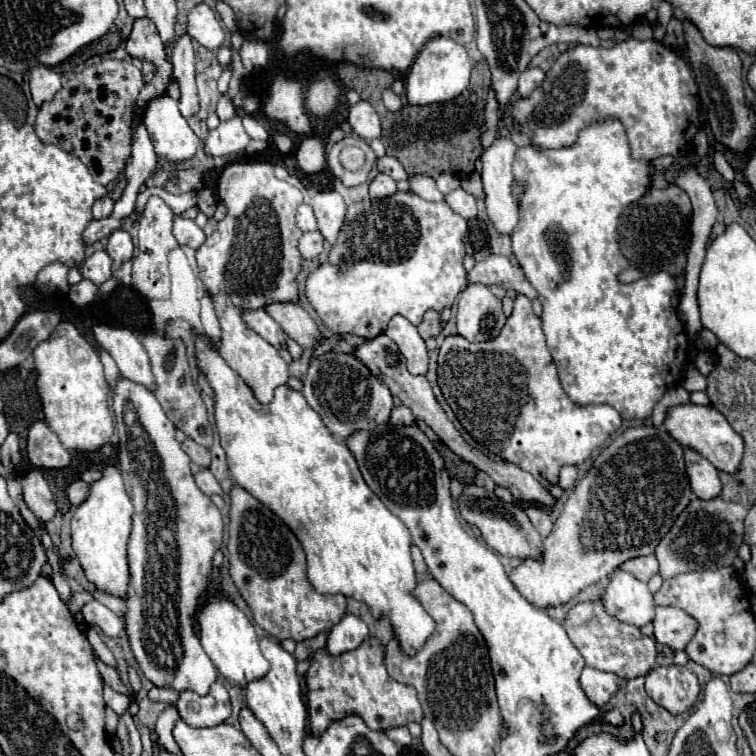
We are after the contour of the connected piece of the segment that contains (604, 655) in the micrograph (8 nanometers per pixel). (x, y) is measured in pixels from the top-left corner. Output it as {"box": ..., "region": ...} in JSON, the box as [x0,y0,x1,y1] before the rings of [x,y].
{"box":[563,601,657,681],"region":[[[599,601],[577,603],[575,607],[571,607],[571,611],[563,621],[563,627],[569,639],[573,641],[573,645],[577,645],[579,653],[585,657],[585,663],[589,667],[617,673],[623,681],[631,681],[639,675],[647,675],[655,667],[657,649],[653,637],[645,637],[637,627],[621,623],[619,619],[611,617],[609,613],[605,613]]]}

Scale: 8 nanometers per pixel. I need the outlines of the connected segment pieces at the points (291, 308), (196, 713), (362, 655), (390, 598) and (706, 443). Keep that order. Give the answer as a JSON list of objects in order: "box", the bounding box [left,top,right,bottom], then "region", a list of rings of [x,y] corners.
[{"box":[265,303,321,347],"region":[[[297,303],[265,305],[265,313],[269,313],[281,325],[281,329],[285,329],[285,333],[301,347],[319,345],[321,333],[317,329],[317,323]]]},{"box":[175,681,231,727],"region":[[[219,681],[211,685],[211,691],[205,697],[193,691],[183,691],[175,705],[181,719],[191,727],[219,725],[231,715],[229,695]]]},{"box":[305,637,423,737],"region":[[[367,637],[357,649],[341,653],[337,657],[329,655],[325,649],[321,653],[315,653],[311,657],[311,667],[305,673],[305,683],[307,683],[307,711],[309,711],[309,727],[315,737],[319,737],[333,721],[339,721],[341,717],[347,715],[357,715],[369,725],[373,731],[387,731],[391,727],[401,727],[407,725],[409,721],[421,721],[423,719],[423,709],[417,699],[417,693],[413,687],[397,683],[391,679],[385,671],[383,665],[383,649],[375,637]]]},{"box":[197,337,435,657],"region":[[[197,337],[197,367],[199,371],[203,371],[207,375],[207,381],[211,383],[213,391],[215,391],[215,423],[217,423],[217,431],[219,431],[219,437],[221,437],[221,447],[225,449],[227,457],[229,457],[229,469],[235,477],[235,481],[247,489],[253,497],[257,497],[265,507],[269,507],[277,517],[281,517],[281,521],[285,521],[289,525],[289,529],[293,529],[295,537],[301,541],[303,545],[303,551],[307,555],[307,577],[311,581],[311,585],[319,591],[319,593],[339,593],[339,595],[345,595],[345,597],[353,597],[361,603],[365,603],[373,615],[375,621],[379,619],[387,619],[391,629],[393,629],[393,635],[399,639],[399,645],[401,645],[401,651],[405,653],[405,657],[413,657],[413,653],[417,653],[425,641],[431,637],[433,629],[435,629],[435,621],[433,617],[429,617],[429,613],[423,609],[421,601],[417,601],[417,597],[413,597],[413,589],[417,587],[417,575],[415,575],[415,569],[413,569],[413,559],[411,559],[411,533],[409,529],[403,525],[403,521],[399,517],[395,517],[383,503],[381,499],[367,487],[367,483],[363,481],[361,473],[359,473],[359,467],[351,455],[351,451],[347,449],[347,445],[339,439],[335,439],[329,429],[325,427],[325,423],[321,421],[321,417],[307,405],[305,397],[299,393],[299,391],[291,391],[287,389],[285,385],[281,385],[277,391],[275,391],[275,397],[269,405],[261,405],[255,397],[253,397],[253,391],[241,381],[241,377],[221,359],[219,355],[219,349],[217,347],[211,347],[205,337]]]},{"box":[663,403,743,473],"region":[[[693,403],[677,405],[667,411],[663,425],[671,433],[673,439],[677,439],[683,447],[691,447],[693,451],[703,455],[719,471],[727,471],[727,473],[737,471],[741,457],[743,457],[743,439],[731,429],[727,419],[717,409],[701,407],[701,405],[693,405]]]}]

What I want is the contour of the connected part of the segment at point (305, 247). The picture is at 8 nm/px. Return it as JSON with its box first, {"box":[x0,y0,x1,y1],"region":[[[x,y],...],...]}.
{"box":[297,231,323,259],"region":[[[319,231],[303,233],[303,237],[301,237],[297,247],[301,249],[303,259],[315,259],[323,251],[323,235]]]}

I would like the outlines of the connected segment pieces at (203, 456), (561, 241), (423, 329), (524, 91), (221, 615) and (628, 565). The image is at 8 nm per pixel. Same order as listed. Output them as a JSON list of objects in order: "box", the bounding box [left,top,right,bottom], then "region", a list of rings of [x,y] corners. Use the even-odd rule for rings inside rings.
[{"box":[181,439,211,467],"region":[[[185,439],[181,445],[183,445],[183,451],[189,455],[189,459],[191,459],[195,465],[199,465],[199,467],[209,467],[209,463],[211,463],[211,453],[209,453],[207,447],[195,443],[193,439]]]},{"box":[511,119,687,419],"region":[[[607,119],[603,123],[595,123],[591,127],[585,127],[579,133],[577,143],[571,145],[571,147],[565,147],[565,149],[539,151],[535,145],[527,145],[527,147],[517,149],[515,161],[513,161],[513,175],[515,175],[517,181],[527,185],[525,195],[521,199],[521,205],[519,205],[519,225],[515,227],[515,231],[511,235],[511,239],[513,239],[513,253],[515,253],[517,261],[519,261],[519,265],[523,267],[525,277],[529,279],[529,283],[539,293],[539,301],[543,305],[541,321],[543,321],[543,331],[545,331],[545,337],[547,337],[547,347],[549,347],[551,357],[553,357],[553,361],[557,365],[559,381],[561,381],[565,393],[577,405],[601,405],[601,403],[607,403],[607,405],[615,407],[623,419],[647,419],[647,417],[651,417],[653,407],[661,401],[663,393],[675,381],[673,375],[671,375],[671,369],[683,369],[683,365],[685,365],[687,333],[685,333],[685,327],[681,325],[681,321],[677,317],[679,295],[677,295],[677,285],[675,285],[673,275],[669,275],[667,271],[659,271],[657,275],[649,275],[649,277],[637,279],[637,281],[627,283],[627,285],[623,285],[617,279],[617,275],[623,269],[627,269],[627,265],[629,265],[625,255],[619,251],[619,241],[617,241],[619,239],[619,235],[617,235],[619,217],[621,217],[623,209],[627,209],[633,201],[639,201],[645,195],[645,191],[649,189],[649,165],[645,161],[635,161],[631,157],[623,125],[617,119]],[[679,347],[681,347],[681,363],[675,363]]]},{"box":[417,311,443,339],"region":[[[427,311],[423,323],[421,323],[417,329],[419,329],[419,335],[421,335],[423,339],[437,337],[437,335],[441,333],[441,329],[443,329],[443,321],[441,321],[439,311]]]},{"box":[517,67,545,97],"region":[[[539,67],[525,69],[525,73],[521,73],[521,77],[519,77],[519,89],[517,89],[519,95],[521,97],[527,97],[535,87],[541,85],[543,77],[545,77],[545,73]]]},{"box":[197,593,269,687],"region":[[[215,593],[213,597],[209,597],[199,609],[197,623],[199,623],[199,637],[205,653],[229,683],[237,687],[245,687],[249,681],[259,679],[269,671],[269,663],[259,649],[259,637],[251,621],[227,595]]]},{"box":[621,555,659,581],"region":[[[647,555],[647,557],[635,557],[625,561],[621,569],[627,573],[633,573],[633,577],[637,577],[639,581],[649,581],[659,571],[659,565],[655,555]]]}]

